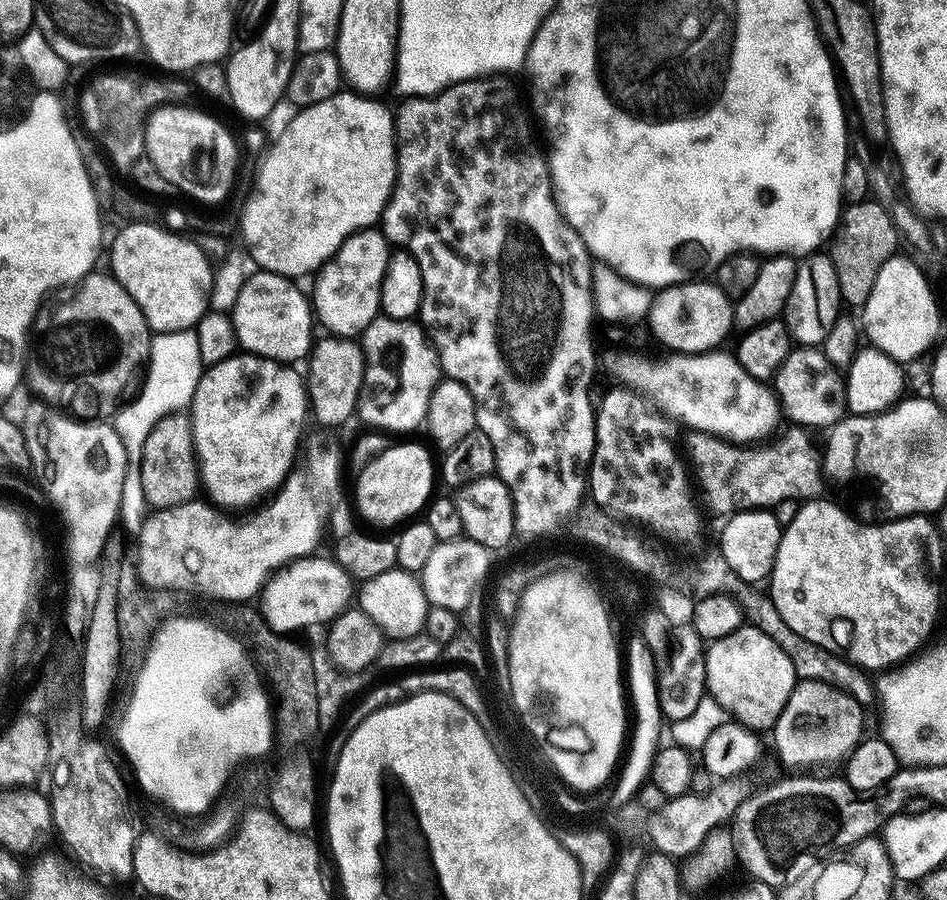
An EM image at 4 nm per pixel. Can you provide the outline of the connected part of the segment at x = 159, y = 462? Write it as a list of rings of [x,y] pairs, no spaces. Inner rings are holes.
[[[187,411],[166,414],[156,423],[154,430],[150,430],[146,446],[142,446],[142,478],[138,481],[138,488],[152,510],[182,506],[197,499],[202,488],[200,462],[196,458],[192,417]]]

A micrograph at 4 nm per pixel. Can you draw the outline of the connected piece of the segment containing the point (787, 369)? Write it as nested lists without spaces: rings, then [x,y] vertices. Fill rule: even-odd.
[[[796,346],[774,377],[774,395],[793,425],[809,430],[831,429],[846,415],[846,380],[816,346]]]

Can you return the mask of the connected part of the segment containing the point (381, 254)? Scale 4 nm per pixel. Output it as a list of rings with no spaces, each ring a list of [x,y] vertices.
[[[379,227],[353,232],[342,246],[315,273],[316,285],[310,288],[314,316],[334,336],[356,338],[380,312],[380,283],[386,274],[390,245]]]

